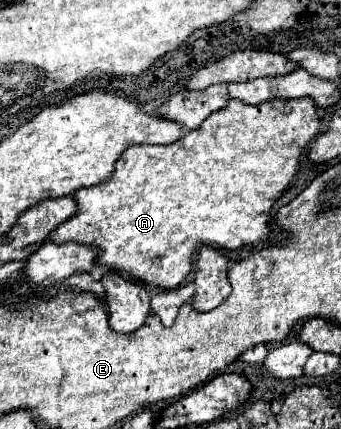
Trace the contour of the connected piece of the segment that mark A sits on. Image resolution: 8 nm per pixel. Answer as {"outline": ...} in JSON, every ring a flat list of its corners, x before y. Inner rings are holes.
{"outline":[[288,99,288,101,266,101,262,105,244,105,242,101,228,101,228,105,220,111,214,111,210,117,206,117,202,121,202,125,194,131,190,131,188,135,184,135,182,139,178,139,172,145,136,145,130,147,122,153,122,157,116,161,114,173,110,179,92,185,92,187,84,187,72,193,74,201,76,201,76,213,66,219,64,223,60,223,50,235,48,241,50,243,78,243,78,245,86,245,86,247,94,247,98,251,96,255,96,265,108,267,114,273,126,273,128,277,144,283,144,285,152,285,152,287,164,287,164,289,176,289,186,275,190,273,192,267,192,257,196,253,196,249,200,249,200,245,212,245,220,247,220,249,240,249,244,245,252,245,256,241,262,241,268,237,270,233,270,209,274,205,274,201,280,197,280,193,290,185,292,177,298,171,298,161,302,155,304,145,308,145,316,133,318,133,318,123,320,123,320,115,316,111,316,105,312,103,312,99]]}

